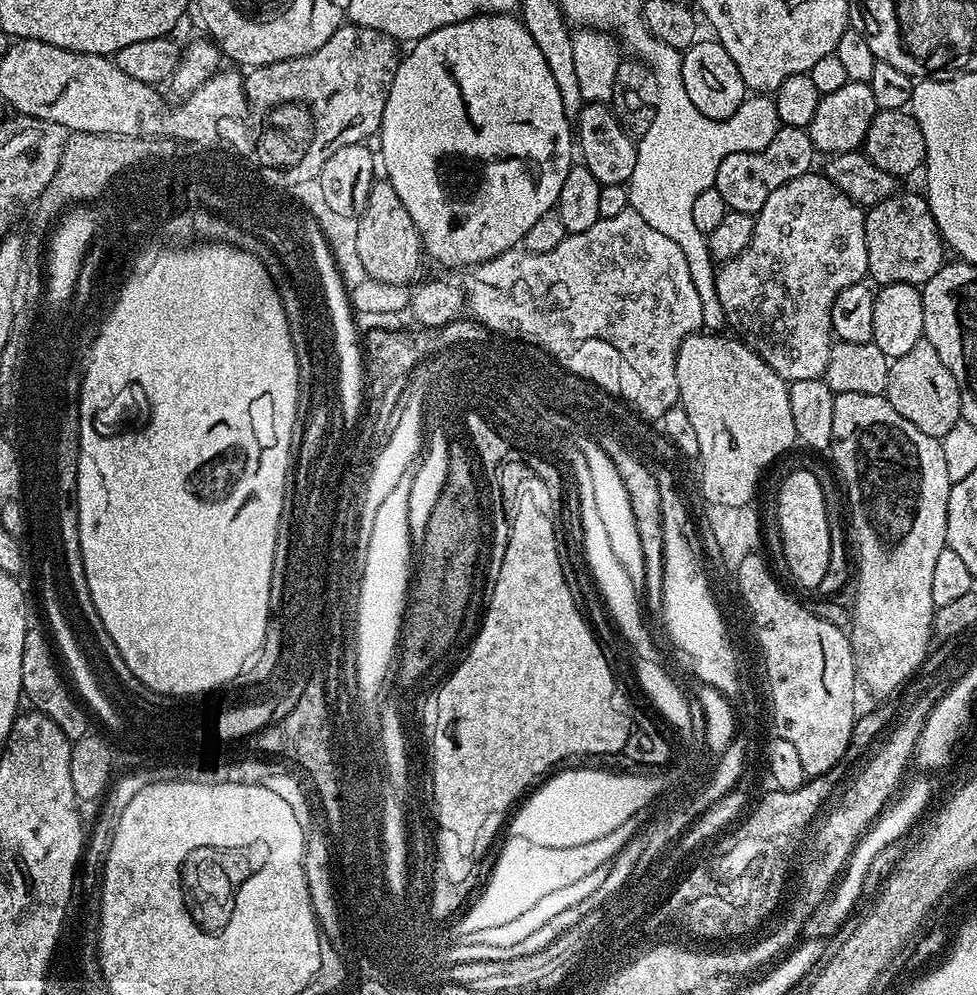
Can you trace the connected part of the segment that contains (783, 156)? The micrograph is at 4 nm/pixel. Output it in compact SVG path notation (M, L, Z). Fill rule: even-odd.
M781 125L770 144L761 151L735 151L723 159L720 175L723 200L731 211L756 215L774 190L811 171L814 158L816 151L807 129Z

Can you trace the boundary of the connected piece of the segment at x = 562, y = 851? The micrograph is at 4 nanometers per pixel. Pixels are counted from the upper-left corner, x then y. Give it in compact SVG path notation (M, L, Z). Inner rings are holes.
M644 812L634 814L626 818L626 822L618 826L618 830L610 830L610 834L602 834L602 838L594 838L594 842L586 842L582 846L538 846L534 842L526 842L526 838L509 835L508 841L500 848L496 865L490 868L479 889L480 897L471 901L473 911L467 927L482 926L485 929L514 922L518 914L530 910L530 906L534 906L534 902L539 902L545 894L551 894L593 870L611 865L611 860L615 861L621 850L641 834L646 824L645 818Z

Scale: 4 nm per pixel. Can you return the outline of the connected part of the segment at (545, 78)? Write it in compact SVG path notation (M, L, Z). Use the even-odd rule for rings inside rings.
M512 14L472 16L468 20L442 26L426 34L409 48L412 49L403 53L398 74L394 74L380 123L378 156L382 161L383 175L394 186L402 206L406 206L420 235L423 251L427 255L429 252L438 263L448 268L460 268L463 264L475 266L484 260L501 256L504 252L513 251L523 241L526 230L530 230L530 226L534 226L542 214L555 209L558 194L562 194L562 182L566 182L566 174L574 163L574 130L569 118L563 113L562 97L558 94L557 83L550 74L546 59L535 45L534 38L527 32L527 26Z

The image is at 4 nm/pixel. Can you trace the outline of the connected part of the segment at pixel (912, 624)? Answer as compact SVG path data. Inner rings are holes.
M839 393L834 402L834 430L832 431L832 447L830 456L836 459L835 471L842 481L842 488L848 491L848 520L846 519L846 535L850 545L850 560L854 565L854 588L856 584L856 597L850 600L852 613L852 627L850 639L852 642L852 656L856 660L857 676L864 672L862 680L868 680L866 684L883 690L899 684L904 676L916 667L916 663L924 653L925 640L934 636L934 621L936 618L936 603L932 587L934 586L934 566L938 563L938 556L946 546L946 510L953 480L946 470L946 454L942 454L942 446L937 437L930 434L922 434L914 422L906 422L894 406L884 396L871 396L870 394L846 394Z

